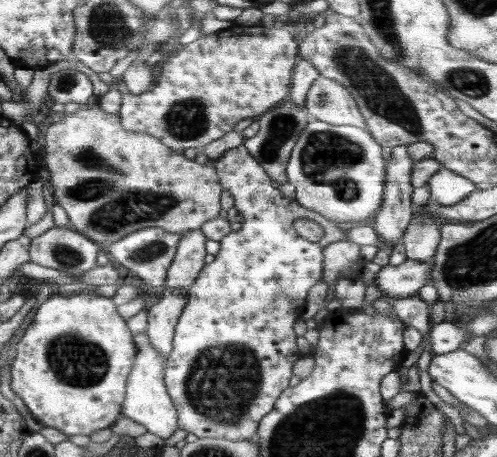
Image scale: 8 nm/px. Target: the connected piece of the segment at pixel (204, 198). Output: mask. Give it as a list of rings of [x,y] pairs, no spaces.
[[[97,102],[92,107],[63,114],[61,122],[48,126],[44,136],[45,164],[54,186],[56,204],[68,215],[72,227],[97,243],[108,246],[142,228],[162,228],[182,233],[199,229],[220,214],[220,197],[224,191],[217,171],[211,164],[188,160],[180,151],[172,151],[150,133],[129,132],[120,123],[120,112],[108,113]]]

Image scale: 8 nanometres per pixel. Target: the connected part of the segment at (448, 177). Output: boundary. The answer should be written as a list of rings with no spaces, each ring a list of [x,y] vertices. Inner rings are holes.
[[[442,168],[428,180],[430,187],[430,203],[452,206],[472,195],[476,185],[468,177],[460,176],[448,168]]]

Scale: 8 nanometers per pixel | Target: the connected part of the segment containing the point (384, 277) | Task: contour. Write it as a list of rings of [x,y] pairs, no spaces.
[[[406,260],[399,266],[384,266],[372,284],[384,292],[386,298],[404,298],[418,292],[422,286],[430,282],[433,260]]]

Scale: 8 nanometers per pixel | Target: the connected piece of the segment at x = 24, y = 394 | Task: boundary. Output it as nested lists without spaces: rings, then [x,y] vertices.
[[[92,288],[69,296],[55,293],[38,306],[32,323],[21,338],[16,341],[10,386],[36,420],[68,436],[90,436],[96,430],[108,428],[116,420],[126,394],[126,379],[136,360],[136,348],[126,322],[120,318],[110,297],[96,294]]]

